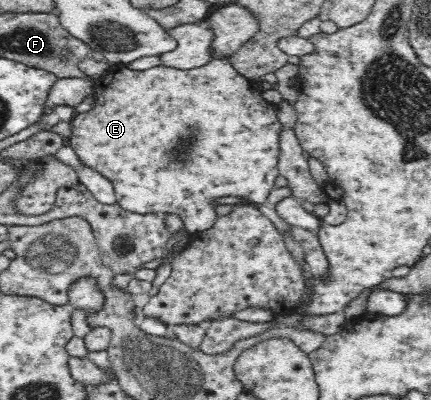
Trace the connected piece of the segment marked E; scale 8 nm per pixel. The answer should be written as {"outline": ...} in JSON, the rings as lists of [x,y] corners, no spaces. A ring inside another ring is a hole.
{"outline":[[[160,56],[141,57],[127,65],[112,67],[111,70],[95,85],[95,106],[86,112],[75,112],[71,120],[71,134],[67,143],[83,167],[97,171],[113,185],[117,205],[132,213],[150,213],[164,215],[174,213],[191,233],[206,231],[214,225],[217,219],[216,211],[210,199],[216,197],[247,198],[256,204],[265,204],[270,192],[276,187],[276,177],[280,175],[277,163],[279,158],[279,129],[280,122],[276,118],[277,104],[262,98],[262,90],[258,81],[242,77],[230,63],[228,57],[210,61],[198,69],[181,70],[163,65]]]}

